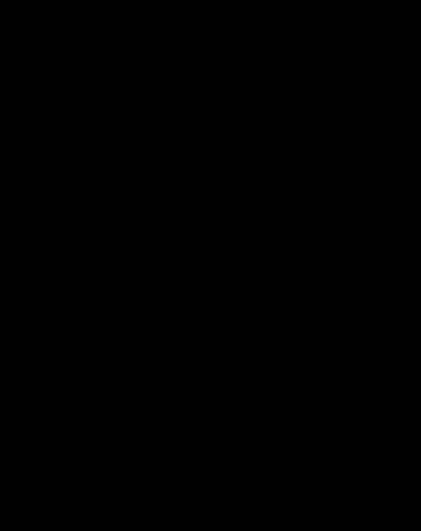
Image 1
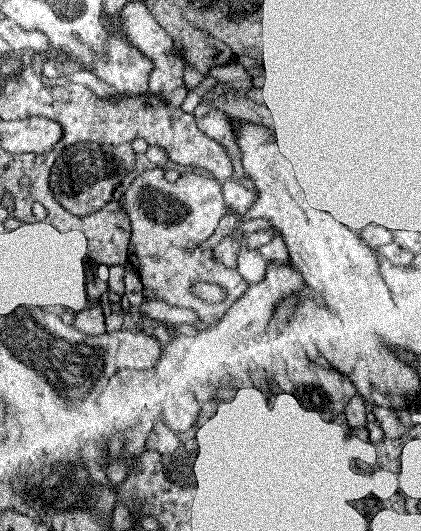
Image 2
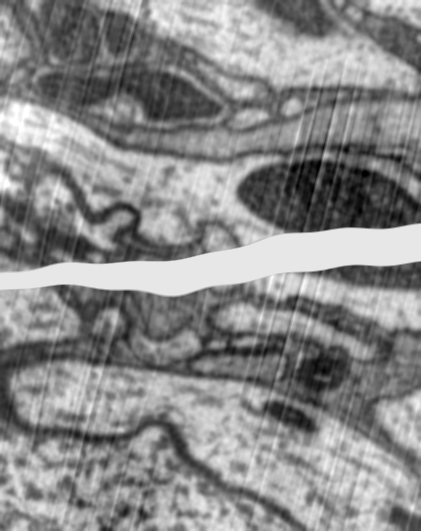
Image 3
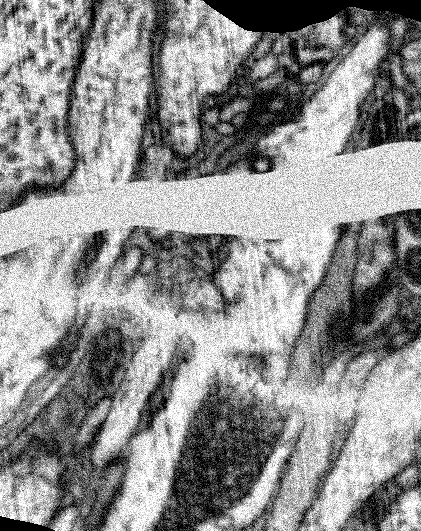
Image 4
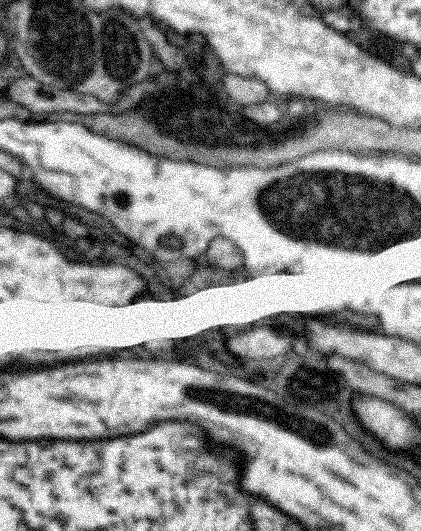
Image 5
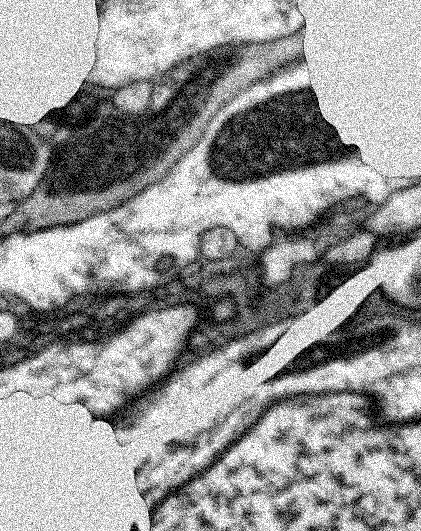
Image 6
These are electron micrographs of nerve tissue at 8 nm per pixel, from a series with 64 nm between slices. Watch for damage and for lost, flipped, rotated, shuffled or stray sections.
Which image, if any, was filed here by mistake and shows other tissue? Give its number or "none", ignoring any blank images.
2

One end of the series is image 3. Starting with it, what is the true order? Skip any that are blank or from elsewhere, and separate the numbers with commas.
3, 4, 5, 6

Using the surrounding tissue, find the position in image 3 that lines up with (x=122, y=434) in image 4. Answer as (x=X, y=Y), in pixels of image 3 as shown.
(x=384, y=346)

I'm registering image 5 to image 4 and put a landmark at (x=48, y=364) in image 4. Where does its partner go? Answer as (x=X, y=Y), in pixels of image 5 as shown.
(x=325, y=447)

